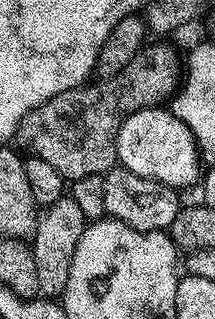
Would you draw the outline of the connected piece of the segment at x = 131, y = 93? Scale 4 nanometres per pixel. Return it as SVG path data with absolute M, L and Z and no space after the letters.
M170 42L147 43L120 74L98 82L102 84L91 83L85 90L56 94L28 113L16 133L17 147L27 148L29 155L44 158L44 162L56 166L67 182L105 174L118 164L118 131L122 123L133 112L157 108L169 101L179 91L183 76L183 57L178 57Z

